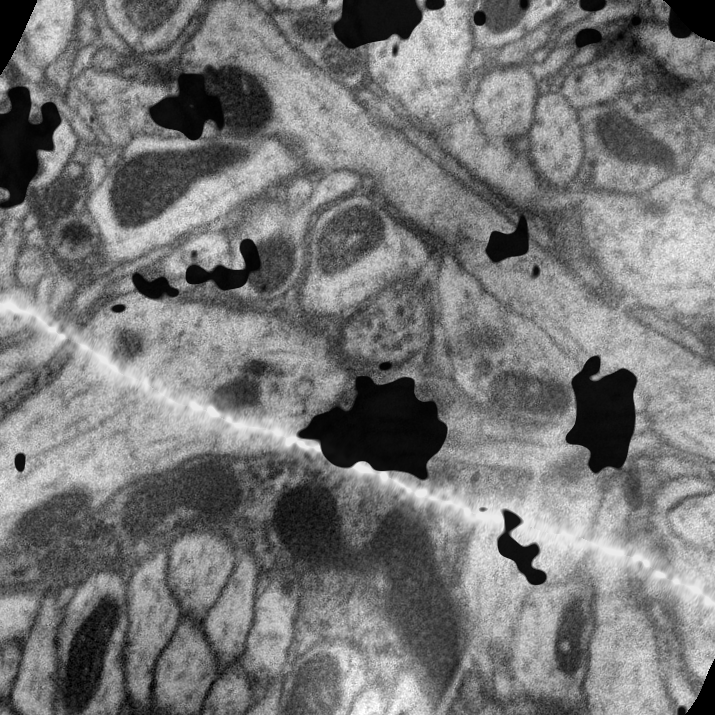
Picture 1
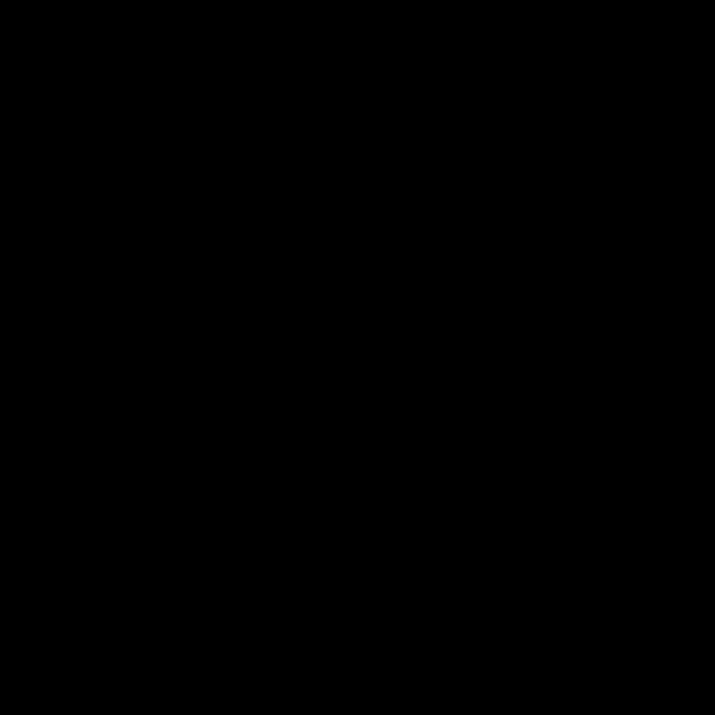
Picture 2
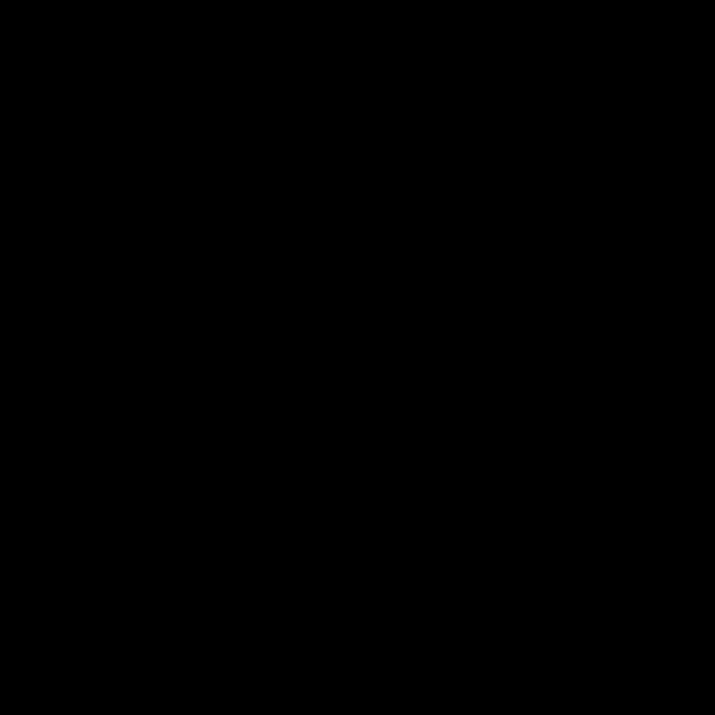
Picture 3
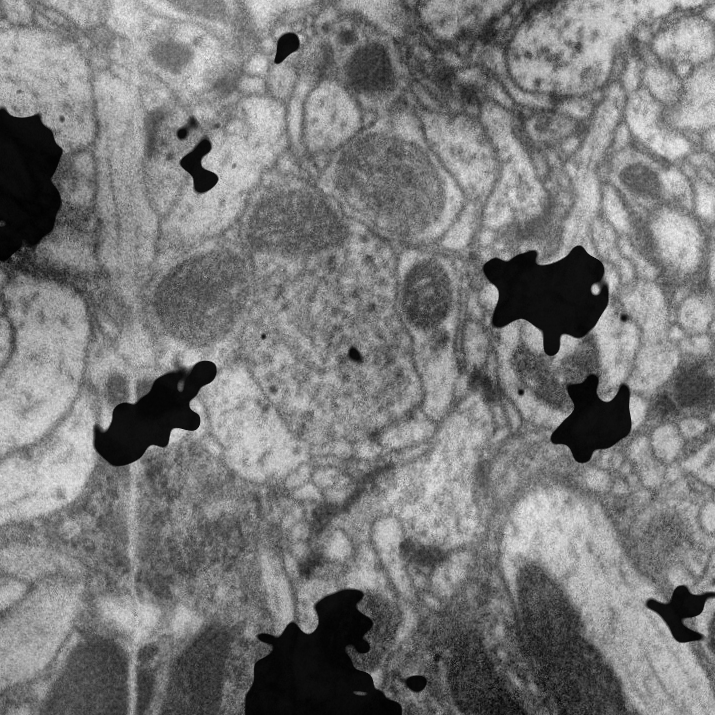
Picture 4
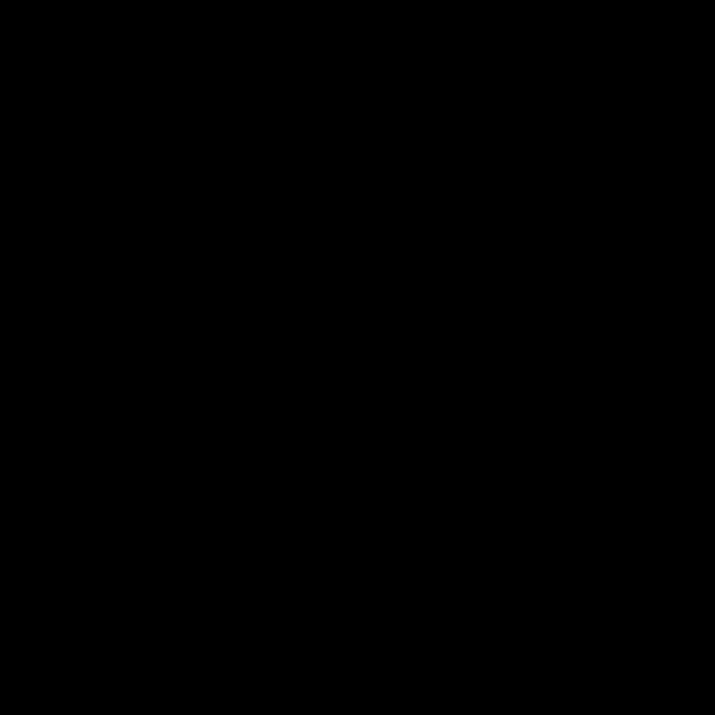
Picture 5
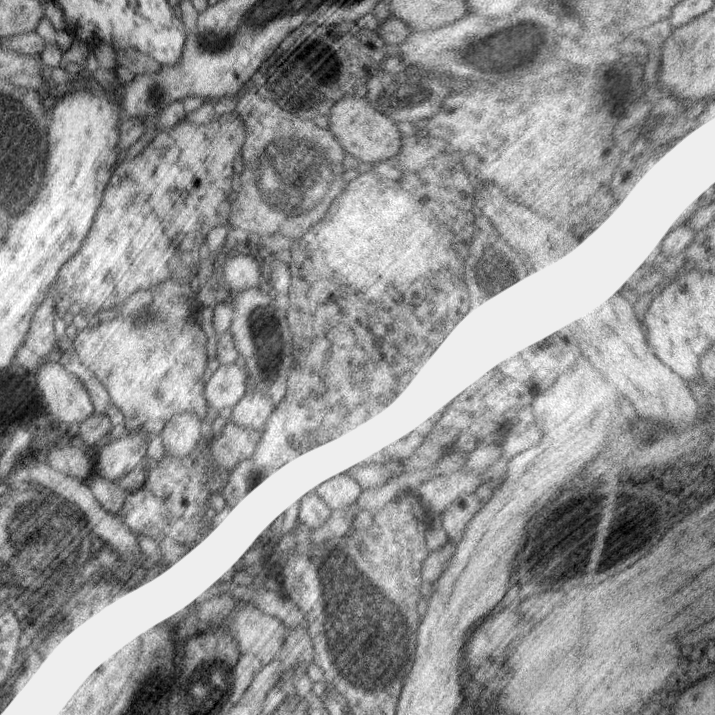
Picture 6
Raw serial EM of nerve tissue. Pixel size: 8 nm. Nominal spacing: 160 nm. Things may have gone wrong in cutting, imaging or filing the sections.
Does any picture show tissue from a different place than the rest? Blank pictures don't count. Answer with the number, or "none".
none

